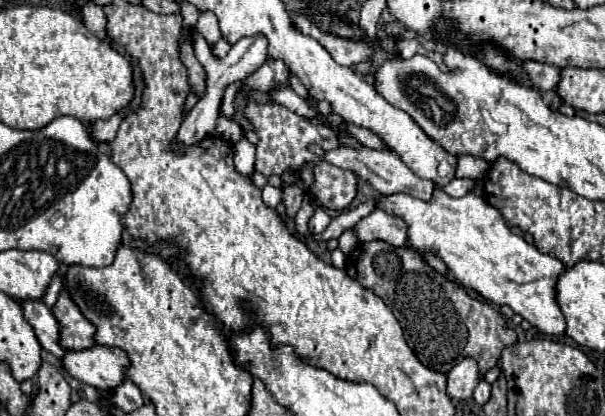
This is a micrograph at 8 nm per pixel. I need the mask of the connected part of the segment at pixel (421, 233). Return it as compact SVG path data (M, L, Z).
M434 188L428 202L400 192L380 196L376 208L402 218L408 226L406 244L420 254L430 252L442 258L450 274L462 286L476 290L498 306L508 304L516 314L550 336L562 336L566 332L566 320L554 298L554 282L558 274L562 274L564 264L550 254L542 254L522 236L514 234L506 226L502 214L482 196L470 192L462 198L452 198L442 188Z

